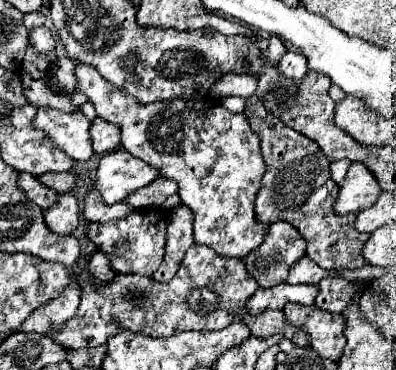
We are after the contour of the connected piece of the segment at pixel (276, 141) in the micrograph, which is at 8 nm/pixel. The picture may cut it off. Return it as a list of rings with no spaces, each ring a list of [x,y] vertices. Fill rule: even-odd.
[[[256,95],[246,99],[246,111],[244,113],[246,113],[246,119],[248,119],[252,131],[260,137],[262,157],[266,161],[266,173],[262,177],[262,187],[256,195],[256,219],[262,223],[276,223],[276,221],[292,223],[292,227],[296,227],[298,233],[308,243],[306,255],[324,269],[360,269],[360,267],[364,267],[366,259],[362,257],[362,247],[370,235],[356,231],[356,227],[354,227],[356,215],[354,213],[338,215],[334,211],[334,203],[338,197],[338,185],[330,179],[330,171],[328,171],[330,163],[322,155],[316,141],[302,135],[300,131],[292,131],[292,127],[288,127],[280,117],[272,115],[270,111],[264,111],[264,103]],[[278,203],[290,203],[290,205],[286,209],[280,209]]]

